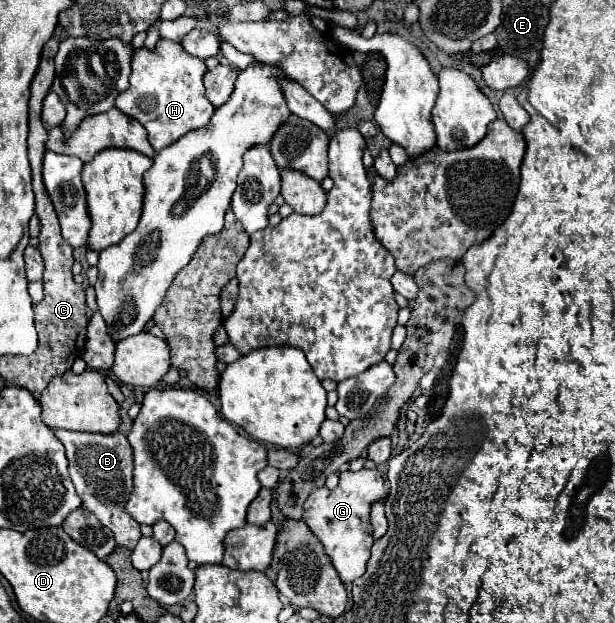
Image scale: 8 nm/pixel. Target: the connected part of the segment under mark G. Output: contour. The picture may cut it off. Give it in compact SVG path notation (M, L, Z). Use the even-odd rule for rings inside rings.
M377 469L345 471L339 475L339 485L329 491L327 487L313 489L303 505L303 521L311 533L321 541L325 553L329 555L333 567L337 569L343 583L351 583L365 573L365 565L371 555L373 527L369 521L369 507L373 501L387 497L387 485Z

